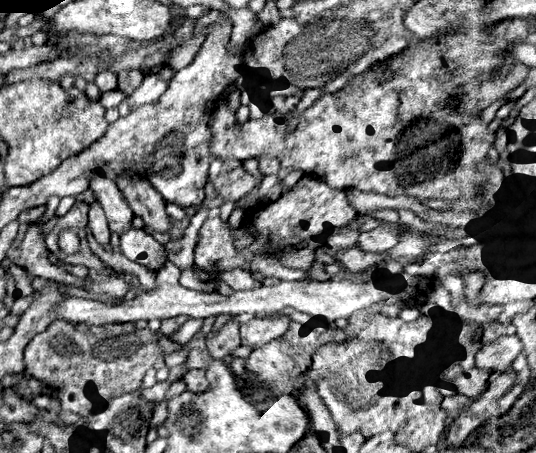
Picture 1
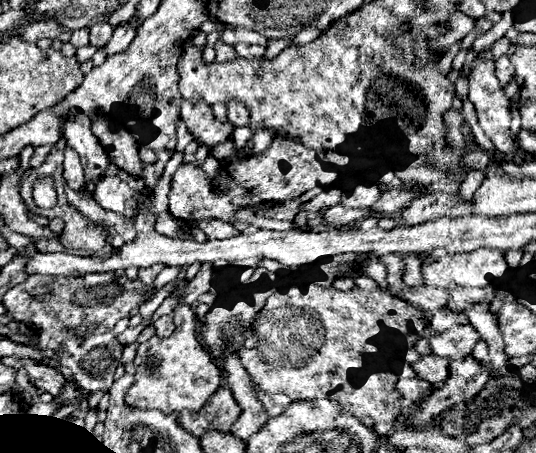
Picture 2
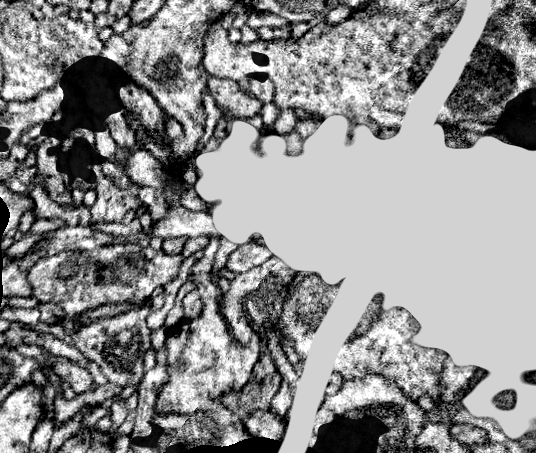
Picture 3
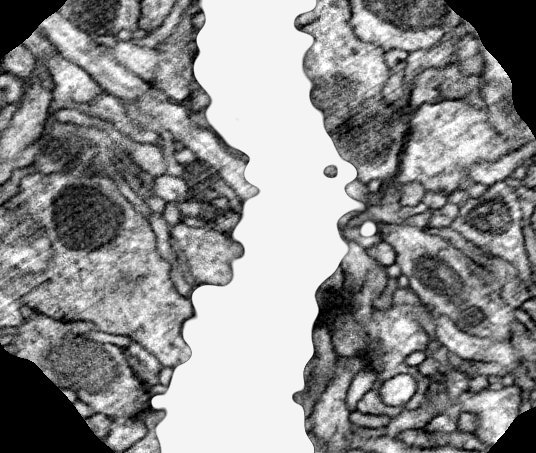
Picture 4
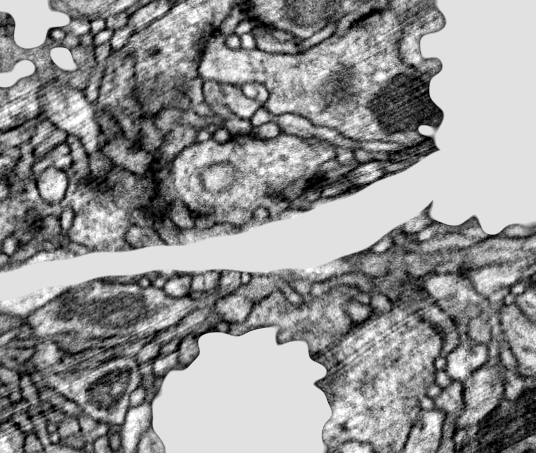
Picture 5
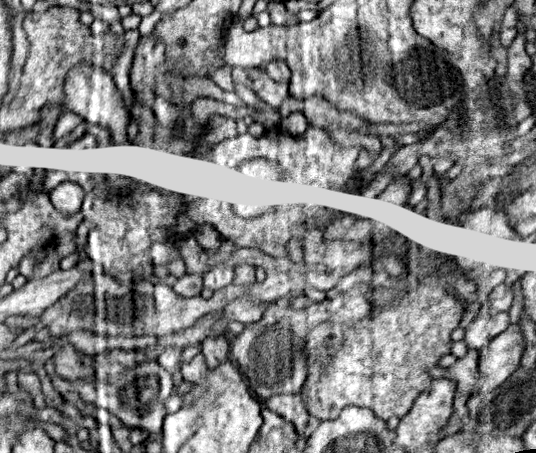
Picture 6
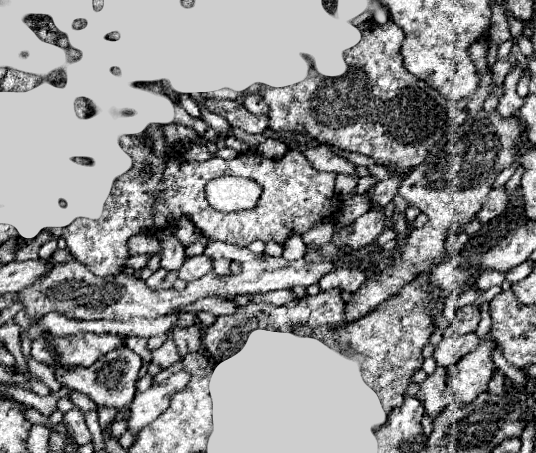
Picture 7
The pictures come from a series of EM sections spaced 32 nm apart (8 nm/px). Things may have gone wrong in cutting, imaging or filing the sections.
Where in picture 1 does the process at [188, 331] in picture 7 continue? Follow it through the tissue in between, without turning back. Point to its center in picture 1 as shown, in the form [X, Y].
[195, 378]

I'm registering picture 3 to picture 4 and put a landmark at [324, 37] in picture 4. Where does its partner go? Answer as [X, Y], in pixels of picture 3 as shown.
[401, 351]

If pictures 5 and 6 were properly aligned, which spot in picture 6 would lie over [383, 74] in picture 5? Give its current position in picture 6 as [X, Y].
[398, 42]

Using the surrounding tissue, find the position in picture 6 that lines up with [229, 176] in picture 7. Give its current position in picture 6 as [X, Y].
[257, 157]

